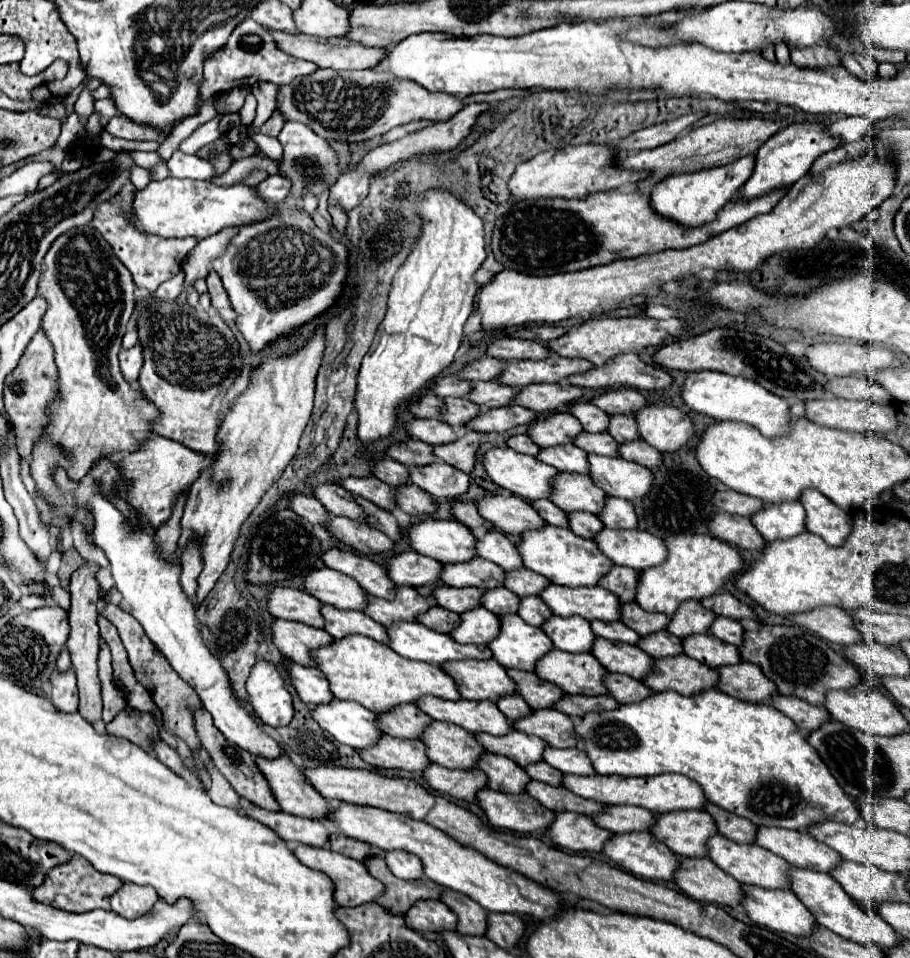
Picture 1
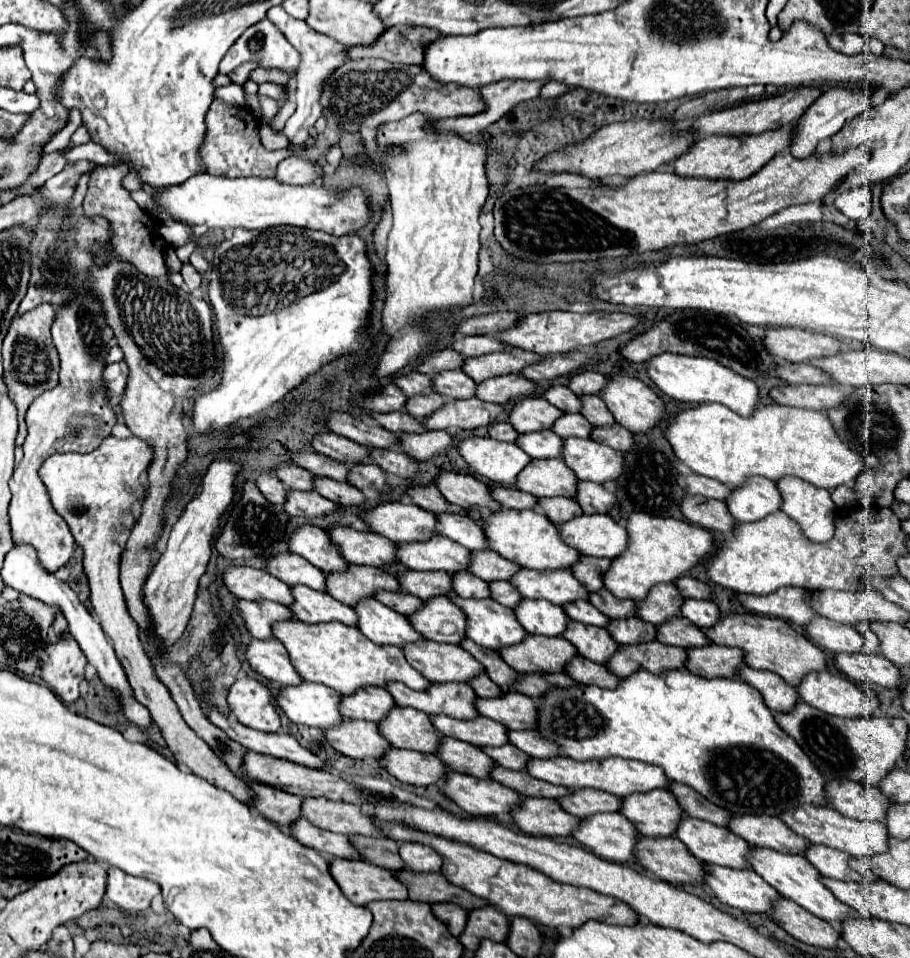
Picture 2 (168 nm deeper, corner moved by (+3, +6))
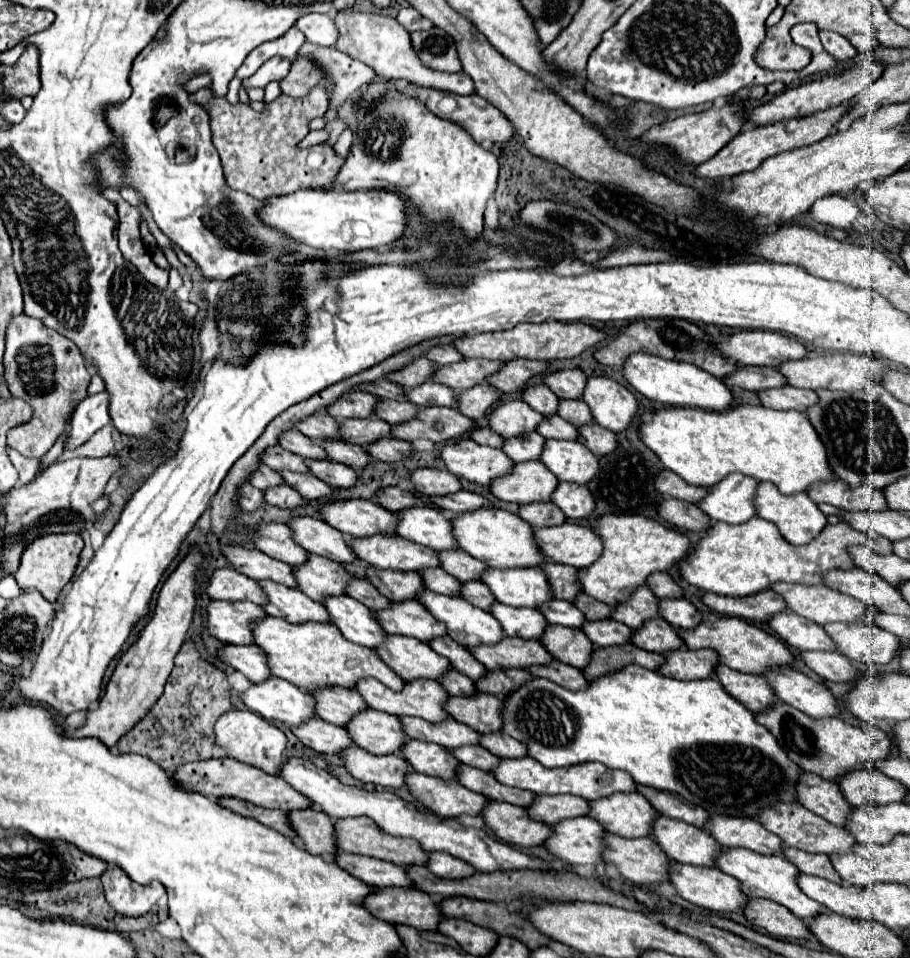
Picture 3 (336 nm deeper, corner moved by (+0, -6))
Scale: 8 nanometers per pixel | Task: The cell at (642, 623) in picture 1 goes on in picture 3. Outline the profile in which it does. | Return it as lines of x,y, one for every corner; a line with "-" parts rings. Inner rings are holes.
578,594
578,598
574,600
576,606
580,606
580,610
584,610
584,616
588,620
604,620
604,618
610,618
612,616
612,608
600,600
594,600
592,596
588,594

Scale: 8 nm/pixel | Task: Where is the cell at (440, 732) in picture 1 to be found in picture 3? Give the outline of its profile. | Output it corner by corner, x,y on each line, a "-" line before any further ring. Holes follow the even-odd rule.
368,708
364,714
356,714
356,722
346,726
356,738
356,746
372,754
400,754
410,740
398,716
384,714

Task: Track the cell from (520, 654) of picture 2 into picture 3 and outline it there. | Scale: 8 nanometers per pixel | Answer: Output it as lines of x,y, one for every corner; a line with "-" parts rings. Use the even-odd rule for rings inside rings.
504,638
496,646
476,646
470,648
472,656
482,662
488,670
504,668
522,668
534,664
550,664
554,656
540,642
524,642
520,638

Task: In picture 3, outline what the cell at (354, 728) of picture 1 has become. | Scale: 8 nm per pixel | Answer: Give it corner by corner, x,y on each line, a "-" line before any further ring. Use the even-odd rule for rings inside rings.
276,676
264,684
252,684
240,694
242,702
266,720
276,720
288,726
302,726
316,716
316,698
286,680

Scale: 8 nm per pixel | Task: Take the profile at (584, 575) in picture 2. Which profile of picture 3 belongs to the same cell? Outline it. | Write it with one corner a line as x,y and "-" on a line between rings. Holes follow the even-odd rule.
550,562
548,566
544,566
544,572
546,572
548,582
552,586
554,598
574,602
576,596
582,592
582,584
576,580
578,578
578,568
570,568
566,564

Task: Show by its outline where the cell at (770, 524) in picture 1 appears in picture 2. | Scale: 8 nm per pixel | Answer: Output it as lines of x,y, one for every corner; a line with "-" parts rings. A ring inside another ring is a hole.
753,476
749,482
735,486
725,504
737,522
757,522
779,510
781,494
771,480

